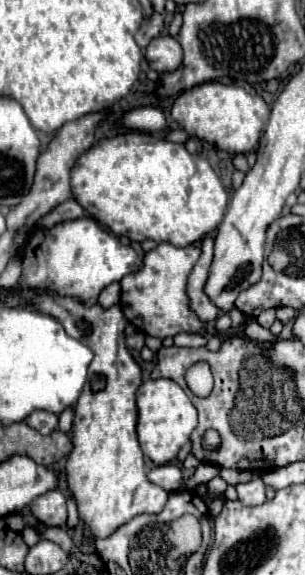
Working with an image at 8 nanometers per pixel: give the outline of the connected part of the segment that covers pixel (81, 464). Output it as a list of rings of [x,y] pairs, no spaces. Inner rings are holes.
[[[35,292],[39,296],[37,308],[57,318],[65,332],[83,342],[95,358],[89,366],[89,378],[93,374],[105,380],[105,388],[95,392],[87,382],[75,404],[73,418],[73,452],[67,456],[65,472],[67,484],[77,500],[79,518],[85,524],[87,538],[107,538],[123,522],[139,514],[161,512],[169,492],[155,486],[147,478],[145,458],[137,442],[137,406],[135,392],[141,384],[141,368],[125,348],[125,316],[119,306],[103,310],[99,304],[87,306],[77,298],[61,298],[55,292]]]

